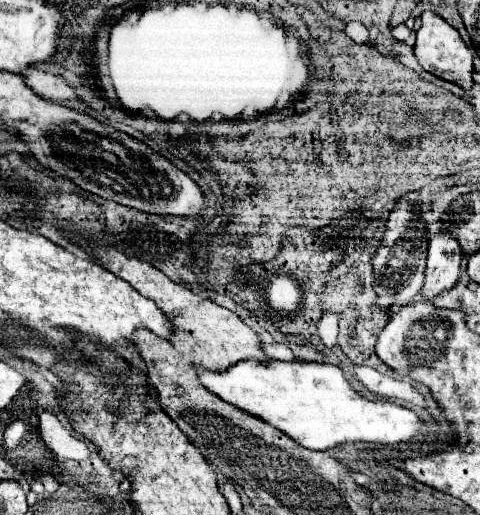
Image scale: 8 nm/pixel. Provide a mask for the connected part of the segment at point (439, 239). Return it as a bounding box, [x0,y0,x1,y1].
[422,231,462,299]

